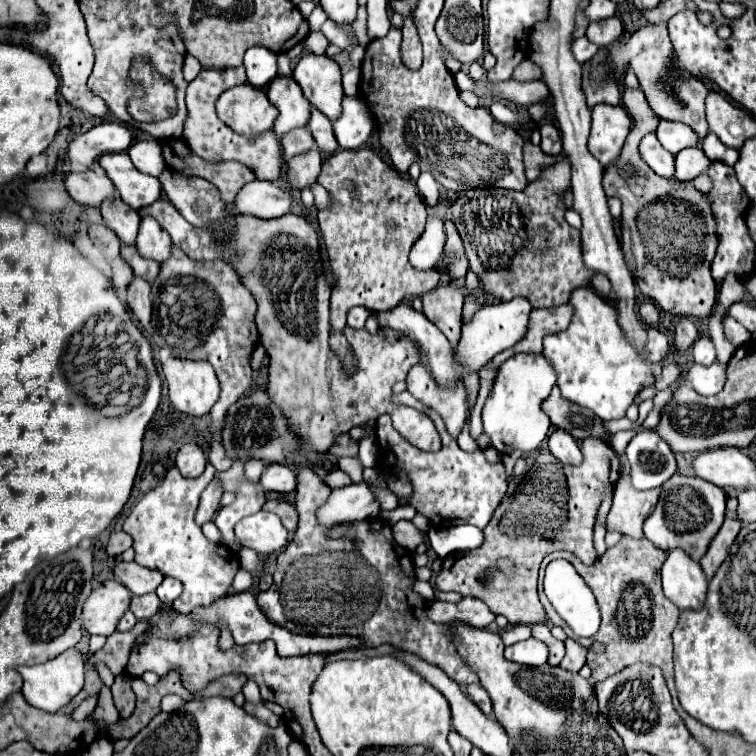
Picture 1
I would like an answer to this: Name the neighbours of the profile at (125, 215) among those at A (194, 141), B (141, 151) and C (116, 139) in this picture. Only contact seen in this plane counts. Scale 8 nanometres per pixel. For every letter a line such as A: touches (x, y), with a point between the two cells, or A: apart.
A: apart
B: apart
C: apart

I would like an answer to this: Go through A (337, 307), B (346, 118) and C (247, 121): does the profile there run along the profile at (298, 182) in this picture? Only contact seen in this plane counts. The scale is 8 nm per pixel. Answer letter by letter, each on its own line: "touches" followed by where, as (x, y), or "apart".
A: touches (320, 169)
B: apart
C: apart

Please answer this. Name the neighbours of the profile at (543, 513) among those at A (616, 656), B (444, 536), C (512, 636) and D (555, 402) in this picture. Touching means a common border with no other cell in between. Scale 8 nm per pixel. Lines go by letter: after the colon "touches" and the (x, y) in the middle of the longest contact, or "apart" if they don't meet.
A: touches (538, 573)
B: touches (468, 550)
C: touches (520, 623)
D: touches (596, 439)

